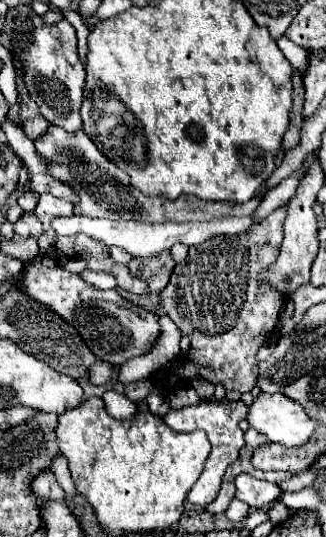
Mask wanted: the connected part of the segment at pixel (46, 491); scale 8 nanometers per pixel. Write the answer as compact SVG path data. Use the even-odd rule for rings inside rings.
M53 471L49 473L41 473L41 477L37 477L37 481L33 481L31 485L35 497L37 497L37 509L41 511L41 505L47 501L63 501L65 493L59 487L59 483L55 481Z

